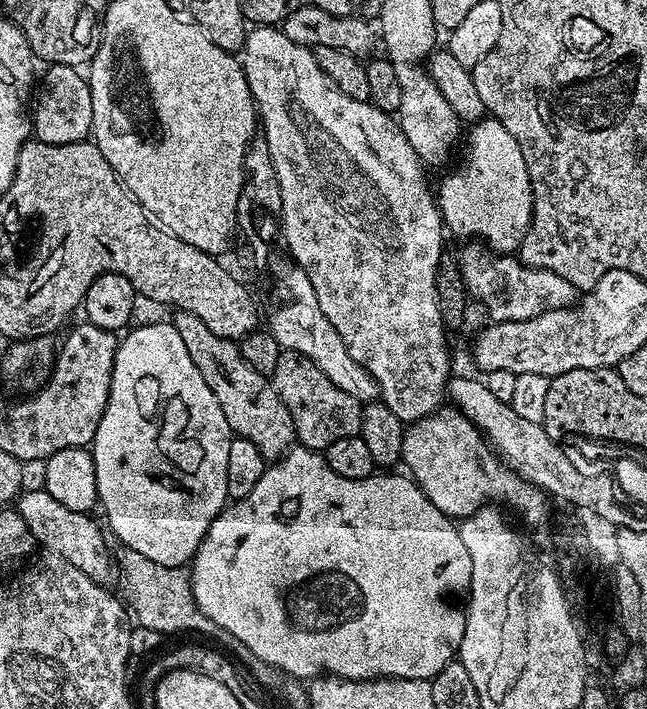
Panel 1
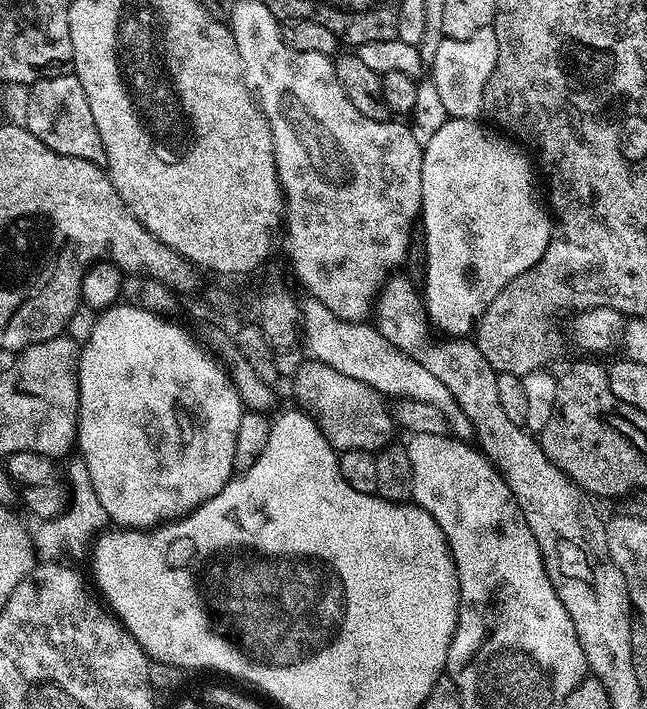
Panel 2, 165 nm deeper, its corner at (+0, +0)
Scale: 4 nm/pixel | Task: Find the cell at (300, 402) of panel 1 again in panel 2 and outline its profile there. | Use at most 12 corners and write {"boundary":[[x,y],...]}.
{"boundary":[[305,359],[295,407],[337,453],[393,443],[385,399],[366,382]]}

